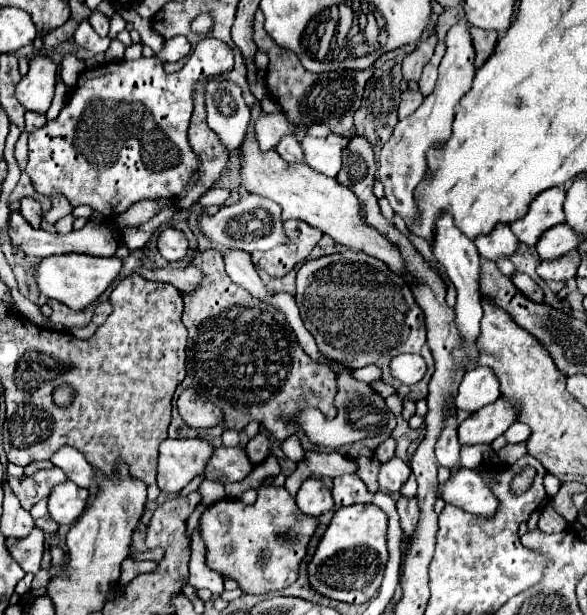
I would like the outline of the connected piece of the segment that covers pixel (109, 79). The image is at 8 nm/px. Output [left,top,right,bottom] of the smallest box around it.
[26,39,232,221]

